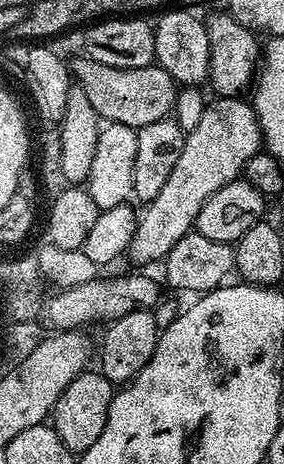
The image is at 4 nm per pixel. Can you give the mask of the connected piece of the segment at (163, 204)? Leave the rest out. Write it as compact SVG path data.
M241 96L235 98L214 97L206 105L199 124L195 124L195 128L191 128L186 133L183 152L179 152L179 161L175 164L171 177L163 183L163 189L159 191L159 196L155 196L155 200L147 203L142 209L145 211L140 211L137 229L134 230L133 238L129 242L127 258L138 262L141 265L138 267L141 268L145 268L148 262L160 263L164 260L171 252L171 248L175 248L175 244L179 244L179 240L183 240L183 236L196 227L199 208L203 208L203 204L207 204L207 200L211 200L211 196L215 196L215 192L219 192L219 188L238 181L242 177L247 160L251 160L251 156L262 153L262 150L261 125L256 112L253 111L252 101Z

